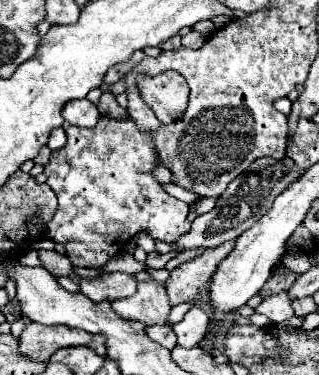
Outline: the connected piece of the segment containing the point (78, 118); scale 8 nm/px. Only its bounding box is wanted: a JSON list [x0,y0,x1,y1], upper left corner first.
[62,98,100,128]

